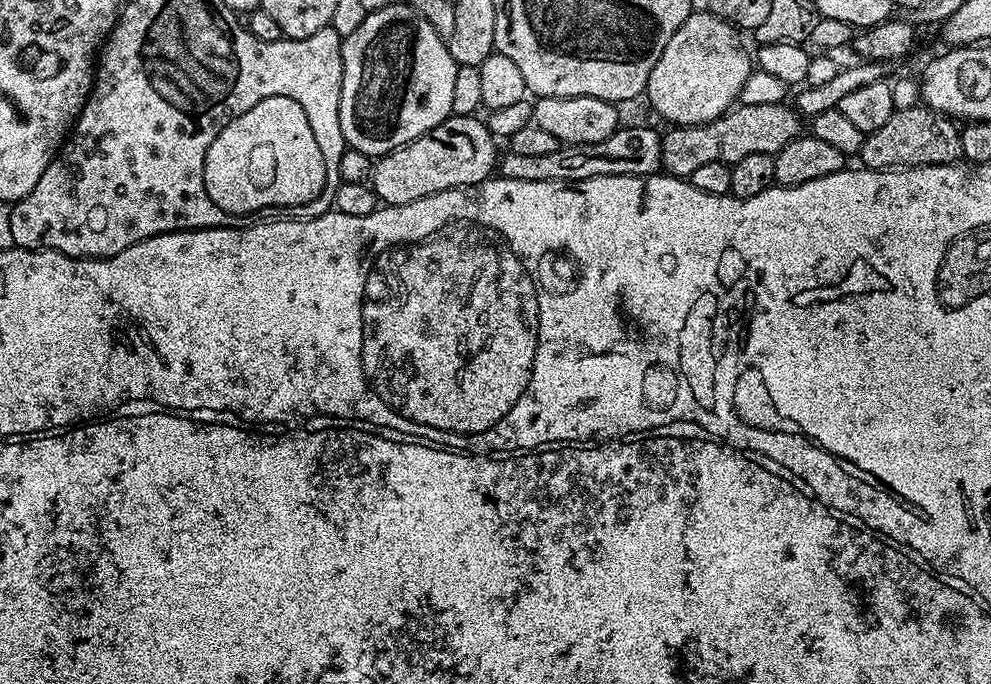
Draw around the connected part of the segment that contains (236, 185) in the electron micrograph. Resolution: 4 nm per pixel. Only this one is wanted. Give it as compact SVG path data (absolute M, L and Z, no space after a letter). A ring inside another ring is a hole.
M285 96L262 98L246 114L238 114L210 142L204 159L204 185L210 202L237 218L267 208L294 210L299 204L309 204L318 198L326 180L326 158L310 130L306 110Z

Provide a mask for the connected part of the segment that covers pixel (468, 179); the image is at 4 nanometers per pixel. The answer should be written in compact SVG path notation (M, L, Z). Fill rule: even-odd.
M454 116L375 161L371 186L381 205L405 204L451 188L481 184L497 171L497 137L476 116Z

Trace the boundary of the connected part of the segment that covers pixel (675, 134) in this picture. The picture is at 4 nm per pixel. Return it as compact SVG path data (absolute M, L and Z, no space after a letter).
M787 103L770 106L746 106L740 104L705 124L669 127L660 137L662 154L660 167L667 175L691 178L694 170L707 166L709 162L733 164L749 154L770 154L775 156L795 136L801 135L802 117L795 107Z

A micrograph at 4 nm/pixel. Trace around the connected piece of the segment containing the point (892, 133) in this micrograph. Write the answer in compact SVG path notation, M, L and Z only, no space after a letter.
M927 106L919 107L897 107L879 130L867 133L858 153L859 163L873 170L921 168L957 163L962 157L960 128L941 112L935 112L933 108Z

